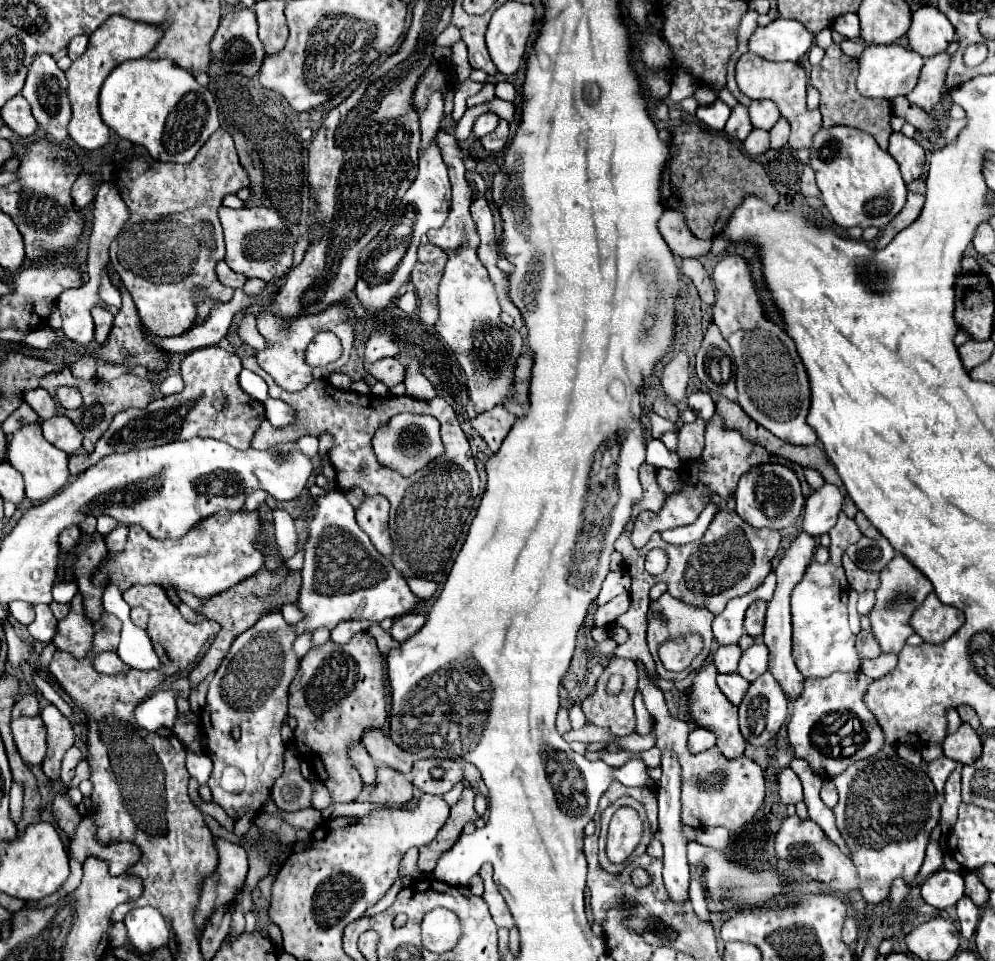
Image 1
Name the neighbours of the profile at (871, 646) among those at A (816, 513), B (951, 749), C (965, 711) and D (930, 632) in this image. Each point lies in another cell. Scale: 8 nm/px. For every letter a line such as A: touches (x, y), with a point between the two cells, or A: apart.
A: apart
B: apart
C: apart
D: apart

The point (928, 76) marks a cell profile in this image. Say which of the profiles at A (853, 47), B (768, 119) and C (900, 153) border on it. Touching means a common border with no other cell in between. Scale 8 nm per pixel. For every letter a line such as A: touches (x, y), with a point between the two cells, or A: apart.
A: apart
B: apart
C: apart

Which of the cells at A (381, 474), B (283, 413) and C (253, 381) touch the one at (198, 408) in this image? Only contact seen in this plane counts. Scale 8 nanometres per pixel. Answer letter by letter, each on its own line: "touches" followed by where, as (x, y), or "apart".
A: touches (256, 431)
B: touches (264, 411)
C: touches (245, 391)

